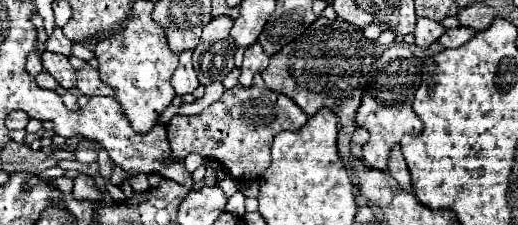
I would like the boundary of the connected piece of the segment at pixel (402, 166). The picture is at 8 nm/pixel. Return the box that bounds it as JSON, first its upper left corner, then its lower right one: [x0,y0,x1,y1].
[388,145,412,193]

